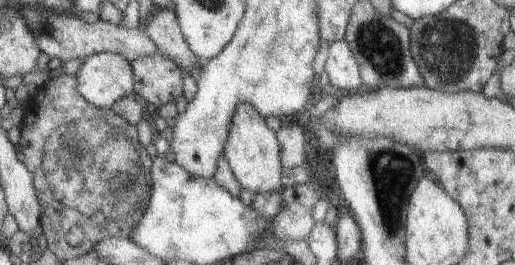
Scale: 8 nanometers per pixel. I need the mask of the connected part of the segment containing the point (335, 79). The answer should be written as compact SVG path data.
M343 40L329 44L324 71L328 76L329 89L354 91L361 86L354 57Z

